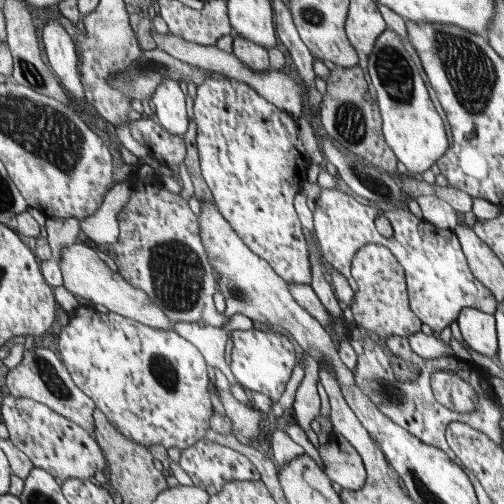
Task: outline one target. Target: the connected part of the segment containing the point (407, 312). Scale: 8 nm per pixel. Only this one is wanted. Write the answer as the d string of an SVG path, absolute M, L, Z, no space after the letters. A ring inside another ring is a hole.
M369 243L357 254L352 264L352 275L357 281L355 302L349 307L354 313L357 326L363 327L373 333L376 339L387 337L409 337L413 333L420 332L421 320L409 308L408 290L406 289L406 274L399 261L385 245Z

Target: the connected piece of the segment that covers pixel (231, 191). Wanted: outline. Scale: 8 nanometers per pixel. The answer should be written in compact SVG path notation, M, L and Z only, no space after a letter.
M219 74L207 77L198 86L193 110L198 124L202 175L214 194L214 201L221 214L233 225L253 252L272 264L279 276L288 282L310 285L310 244L295 206L295 197L301 192L301 186L306 181L303 168L307 168L311 158L304 152L305 142L301 138L297 117L267 101L260 96L257 89L248 84Z

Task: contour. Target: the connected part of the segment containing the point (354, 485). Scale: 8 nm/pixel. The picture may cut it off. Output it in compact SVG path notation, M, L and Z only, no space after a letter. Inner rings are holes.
M333 433L325 445L317 445L323 462L321 466L329 478L343 489L361 490L368 482L368 470L360 453L349 440L338 433Z

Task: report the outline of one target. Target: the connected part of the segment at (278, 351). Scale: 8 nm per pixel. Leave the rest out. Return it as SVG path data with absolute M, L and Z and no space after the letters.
M261 328L234 333L235 346L232 348L232 371L240 386L246 391L257 391L267 394L274 401L283 396L287 384L293 376L297 363L295 344L280 333L261 332Z

